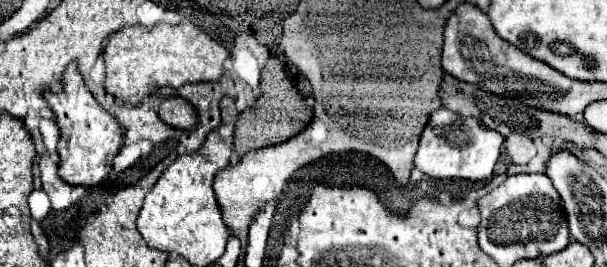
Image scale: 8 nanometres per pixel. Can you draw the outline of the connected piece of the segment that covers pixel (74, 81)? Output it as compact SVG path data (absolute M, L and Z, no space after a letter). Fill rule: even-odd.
M70 64L66 70L64 92L62 94L46 92L46 100L56 114L56 124L62 130L62 138L58 144L58 156L60 156L58 176L72 186L84 186L84 188L100 186L102 180L110 174L112 160L122 146L120 124L116 124L116 120L112 120L112 116L108 116L108 112L100 108L96 98L86 88L76 64Z

